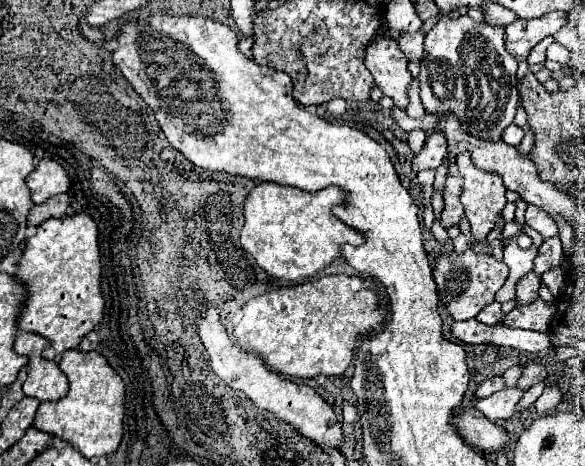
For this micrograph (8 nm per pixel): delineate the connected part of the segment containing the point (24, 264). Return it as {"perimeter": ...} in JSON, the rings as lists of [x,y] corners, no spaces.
{"perimeter":[[[90,214],[46,220],[28,240],[22,254],[18,278],[28,286],[30,294],[18,324],[20,330],[42,334],[52,342],[50,348],[42,352],[42,356],[48,360],[54,360],[56,354],[70,348],[78,348],[82,338],[104,318],[106,306],[100,286],[102,264],[98,234],[98,224]]]}

